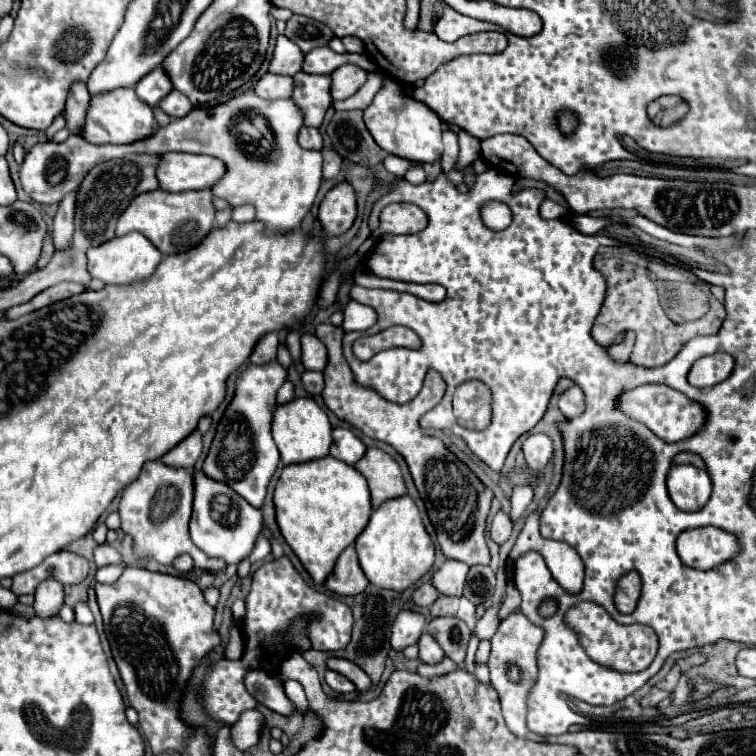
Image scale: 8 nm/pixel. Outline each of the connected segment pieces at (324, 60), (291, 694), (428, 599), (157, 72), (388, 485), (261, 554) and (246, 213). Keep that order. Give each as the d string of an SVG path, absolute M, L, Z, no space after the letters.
M323 46L323 48L313 48L311 52L305 54L303 72L307 72L307 74L331 74L341 64L347 63L356 64L366 71L377 69L377 65L365 53L337 54L329 46Z
M287 680L287 682L283 682L283 688L285 688L288 699L297 706L300 712L308 709L308 701L305 692L303 692L303 686L299 682Z
M425 582L425 584L421 584L419 588L415 588L411 600L413 600L417 606L431 606L431 604L437 600L437 596L439 596L439 592L433 588L433 584L431 584L431 582Z
M155 68L147 76L143 76L143 80L139 80L139 84L135 84L137 96L149 106L157 106L159 100L165 98L171 90L173 90L173 86L171 86L169 78L165 76L163 68Z
M369 448L365 456L355 464L355 468L365 476L369 484L373 508L379 508L385 500L403 496L407 492L397 462L379 448Z
M263 532L259 535L257 542L255 544L255 548L253 552L251 552L249 556L249 560L251 564L258 561L259 558L265 558L271 552L271 545L269 541L266 539Z
M239 206L233 210L233 216L231 220L237 222L237 224L247 224L247 222L253 222L255 218L255 210L251 206Z

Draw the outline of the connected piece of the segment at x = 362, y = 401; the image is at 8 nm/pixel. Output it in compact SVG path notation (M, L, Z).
M319 324L315 328L317 338L327 346L329 360L325 368L325 390L323 400L327 408L341 420L347 420L355 428L359 428L365 436L377 438L381 442L391 444L407 462L409 472L413 476L413 482L427 506L427 514L431 524L437 532L437 542L441 546L441 552L445 558L453 558L465 564L489 564L491 554L485 540L485 522L491 508L493 492L485 488L479 478L451 454L445 444L437 438L423 436L419 428L419 416L431 410L439 400L443 398L445 384L443 378L439 378L437 372L428 371L421 392L417 398L413 398L407 404L395 404L379 396L371 388L363 388L355 382L355 376L343 356L341 340L343 340L343 328L337 328L333 324Z

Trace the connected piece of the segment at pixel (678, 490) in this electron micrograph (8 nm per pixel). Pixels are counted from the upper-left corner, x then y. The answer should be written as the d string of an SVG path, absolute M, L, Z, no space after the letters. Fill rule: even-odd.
M675 464L667 474L667 490L679 510L699 510L711 496L711 478L693 464Z

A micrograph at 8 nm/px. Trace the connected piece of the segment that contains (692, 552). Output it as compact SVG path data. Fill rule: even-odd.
M691 528L679 534L677 552L689 568L711 570L739 554L739 538L721 528Z

